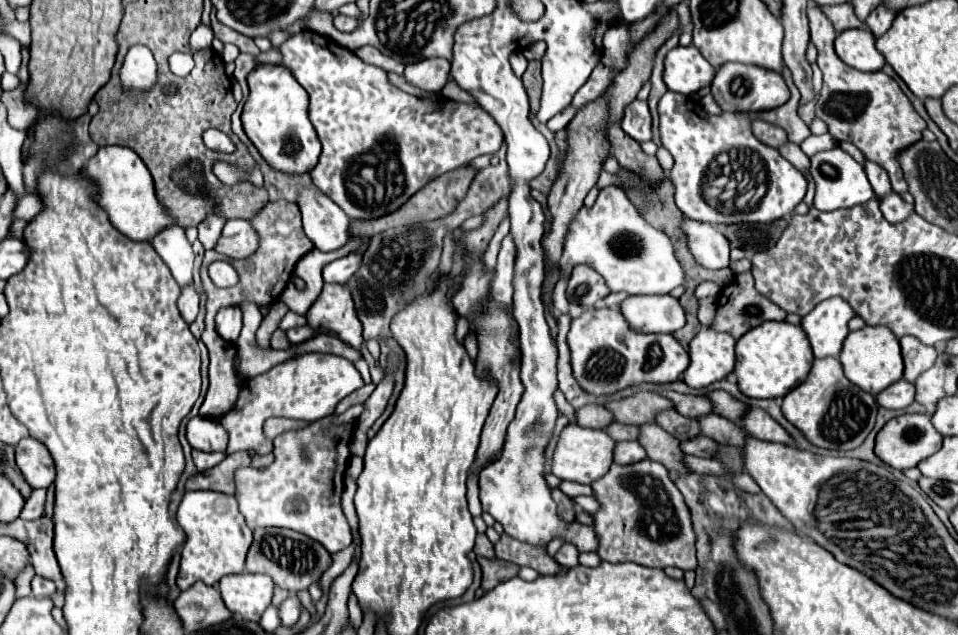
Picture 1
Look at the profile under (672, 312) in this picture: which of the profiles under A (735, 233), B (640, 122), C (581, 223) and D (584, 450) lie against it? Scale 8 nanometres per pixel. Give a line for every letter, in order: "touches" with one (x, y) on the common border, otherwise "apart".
A: apart
B: apart
C: touches (648, 293)
D: apart

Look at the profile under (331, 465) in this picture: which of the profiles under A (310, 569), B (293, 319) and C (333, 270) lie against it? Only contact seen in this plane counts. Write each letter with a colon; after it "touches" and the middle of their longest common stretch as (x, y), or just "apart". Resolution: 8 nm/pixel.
A: touches (300, 533)
B: apart
C: apart

